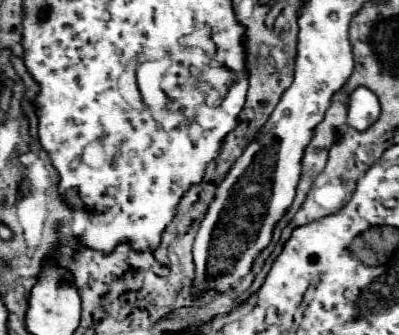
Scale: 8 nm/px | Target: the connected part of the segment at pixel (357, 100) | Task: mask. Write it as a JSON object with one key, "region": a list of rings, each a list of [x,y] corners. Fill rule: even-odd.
{"region":[[[359,87],[351,93],[349,99],[349,113],[347,123],[355,127],[357,131],[367,131],[381,115],[379,99],[373,91],[367,91],[367,87]]]}

